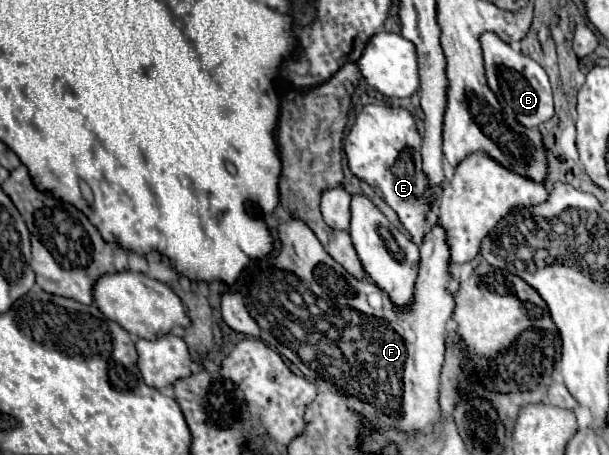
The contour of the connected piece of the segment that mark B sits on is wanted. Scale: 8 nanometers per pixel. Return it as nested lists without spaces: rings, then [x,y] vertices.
[[[486,32],[480,38],[484,50],[484,66],[488,76],[488,86],[498,96],[498,102],[504,106],[506,114],[518,120],[526,128],[536,128],[538,124],[550,120],[554,116],[552,88],[546,70],[534,62],[530,56],[512,50],[506,42],[502,42],[496,34]]]

